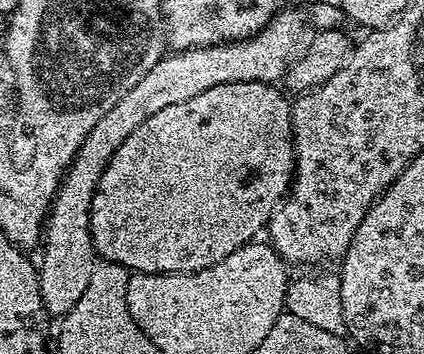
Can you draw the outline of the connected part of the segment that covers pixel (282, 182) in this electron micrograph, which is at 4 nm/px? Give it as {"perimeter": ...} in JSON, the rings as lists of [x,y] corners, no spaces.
{"perimeter":[[[230,82],[221,83],[202,91],[186,102],[174,103],[173,106],[157,109],[149,113],[147,119],[137,129],[130,131],[126,139],[114,151],[106,171],[96,188],[92,200],[90,227],[92,245],[103,260],[118,263],[132,273],[197,273],[208,269],[214,263],[226,259],[238,247],[248,244],[257,236],[256,233],[267,226],[273,211],[284,200],[294,180],[294,130],[292,127],[292,107],[289,98],[284,98],[276,90],[277,86],[266,82]]]}

